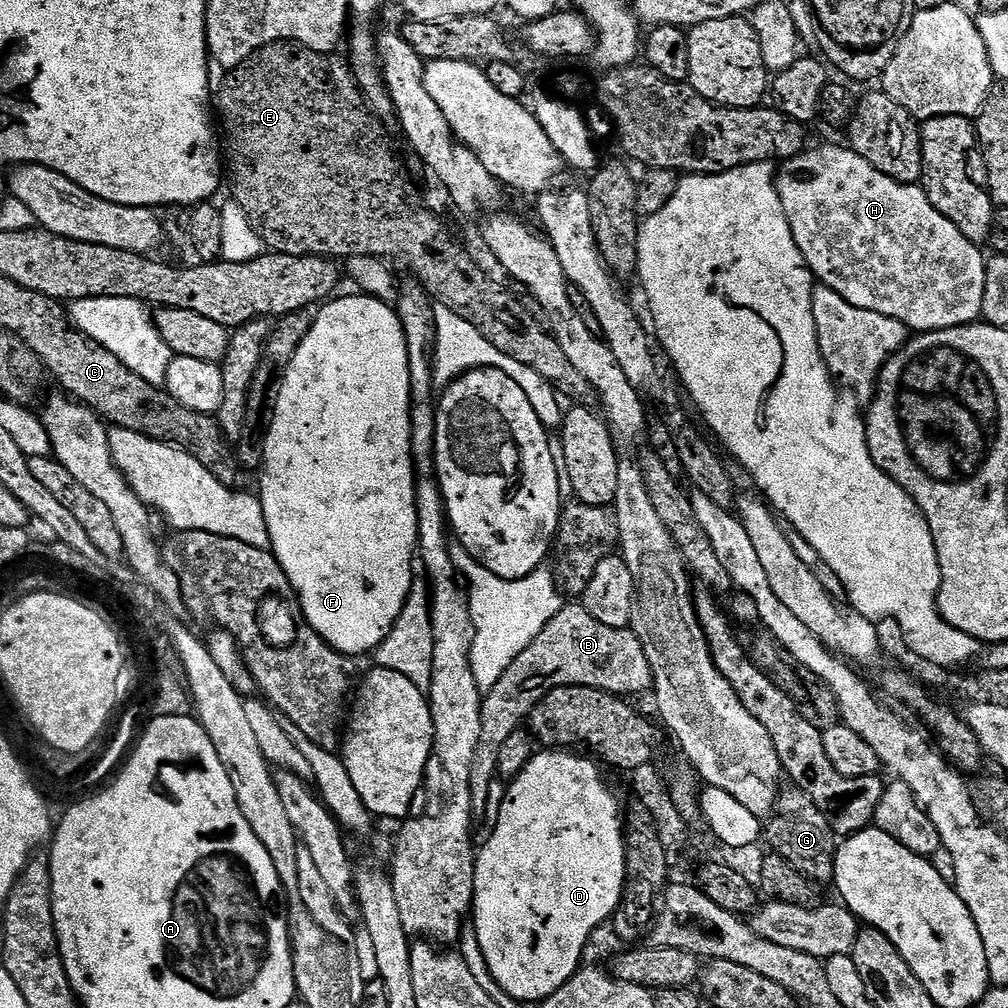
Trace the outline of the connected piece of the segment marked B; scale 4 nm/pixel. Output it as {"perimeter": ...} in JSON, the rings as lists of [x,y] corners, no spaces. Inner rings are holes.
{"perimeter":[[[565,603],[497,684],[487,689],[482,724],[485,741],[493,746],[504,744],[510,734],[521,731],[520,723],[531,717],[538,702],[561,686],[590,686],[625,698],[636,698],[639,692],[646,691],[652,684],[654,660],[641,633],[630,629],[606,623],[587,603]]]}

